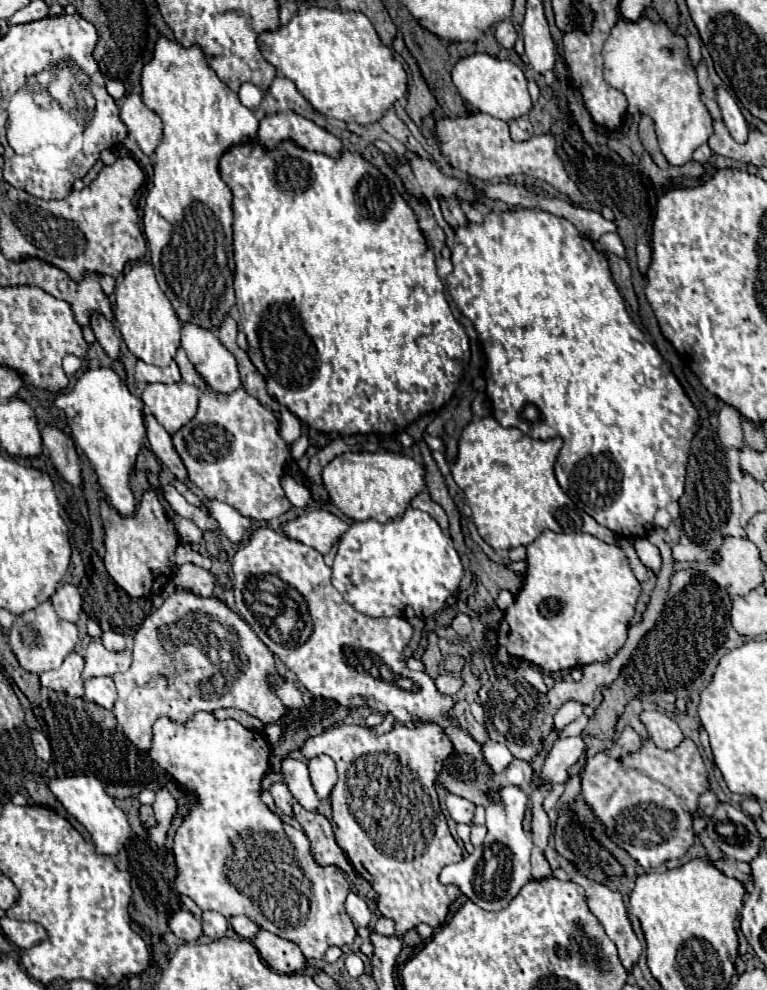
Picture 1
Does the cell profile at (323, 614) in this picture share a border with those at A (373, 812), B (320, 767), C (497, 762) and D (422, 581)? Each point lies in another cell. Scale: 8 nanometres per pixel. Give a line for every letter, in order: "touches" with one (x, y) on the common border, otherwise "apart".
A: touches (432, 722)
B: apart
C: touches (482, 752)
D: touches (355, 608)

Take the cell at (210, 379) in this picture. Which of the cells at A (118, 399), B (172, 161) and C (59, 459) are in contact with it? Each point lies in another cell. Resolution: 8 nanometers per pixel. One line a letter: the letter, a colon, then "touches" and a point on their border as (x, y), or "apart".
A: apart
B: touches (199, 326)
C: apart

